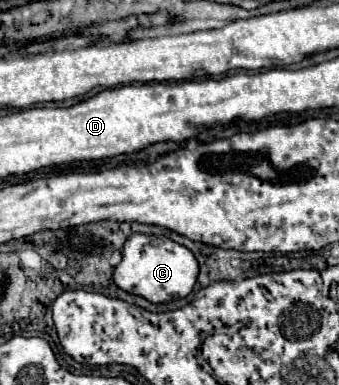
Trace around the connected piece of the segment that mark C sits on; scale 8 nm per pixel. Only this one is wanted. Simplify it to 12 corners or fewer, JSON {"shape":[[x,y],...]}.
{"shape":[[133,233],[113,281],[151,303],[187,297],[199,265],[165,235]]}

